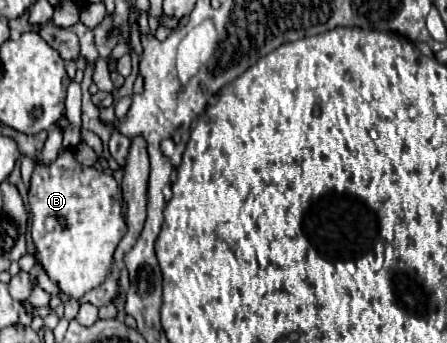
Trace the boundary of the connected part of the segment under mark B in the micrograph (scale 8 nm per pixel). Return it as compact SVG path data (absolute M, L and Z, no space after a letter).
M62 148L54 162L44 164L40 160L34 162L34 172L28 188L28 204L32 214L32 240L36 246L36 258L40 260L44 272L52 282L60 286L60 290L74 300L80 300L86 292L100 286L106 280L106 274L112 266L112 256L116 246L126 234L126 222L122 216L122 192L116 180L110 174L104 174L96 168L82 166L76 160L74 148Z

